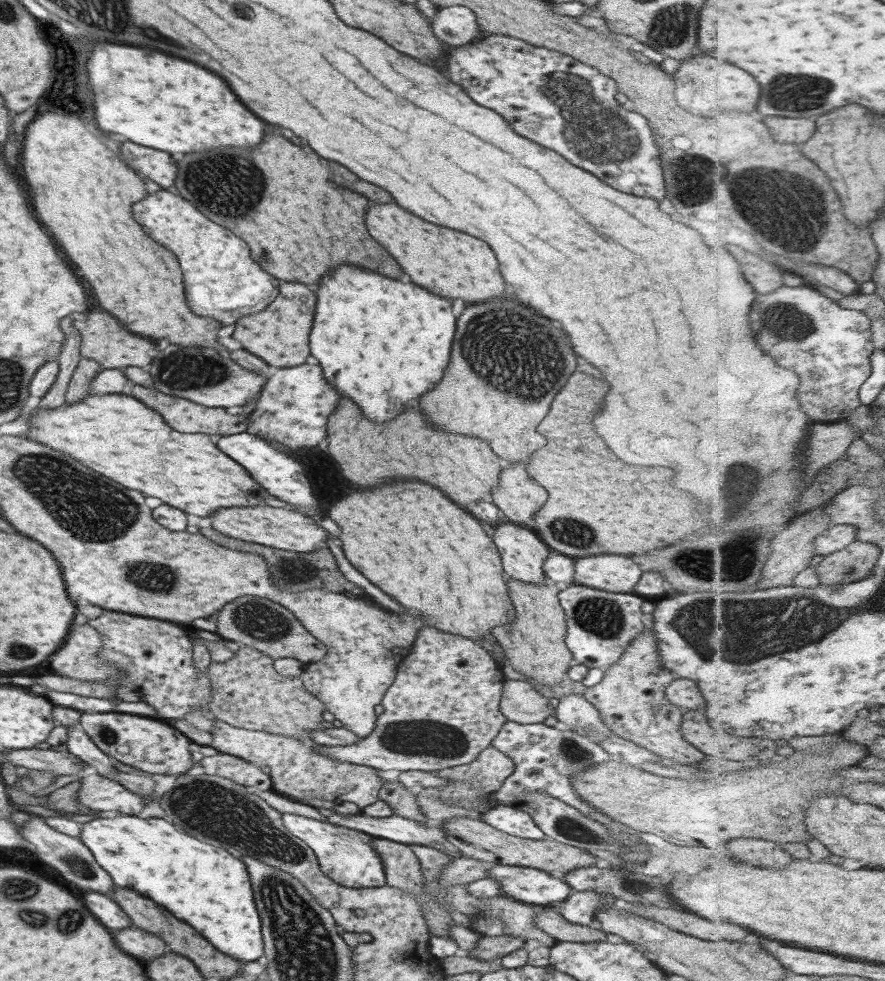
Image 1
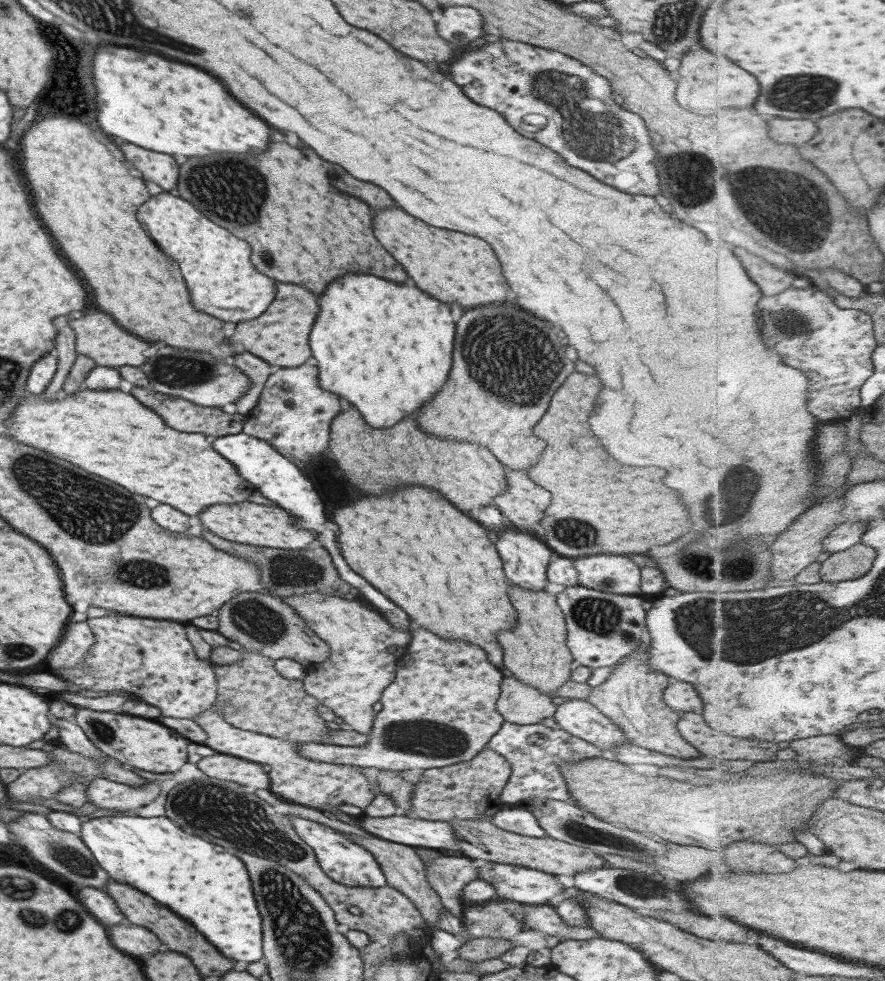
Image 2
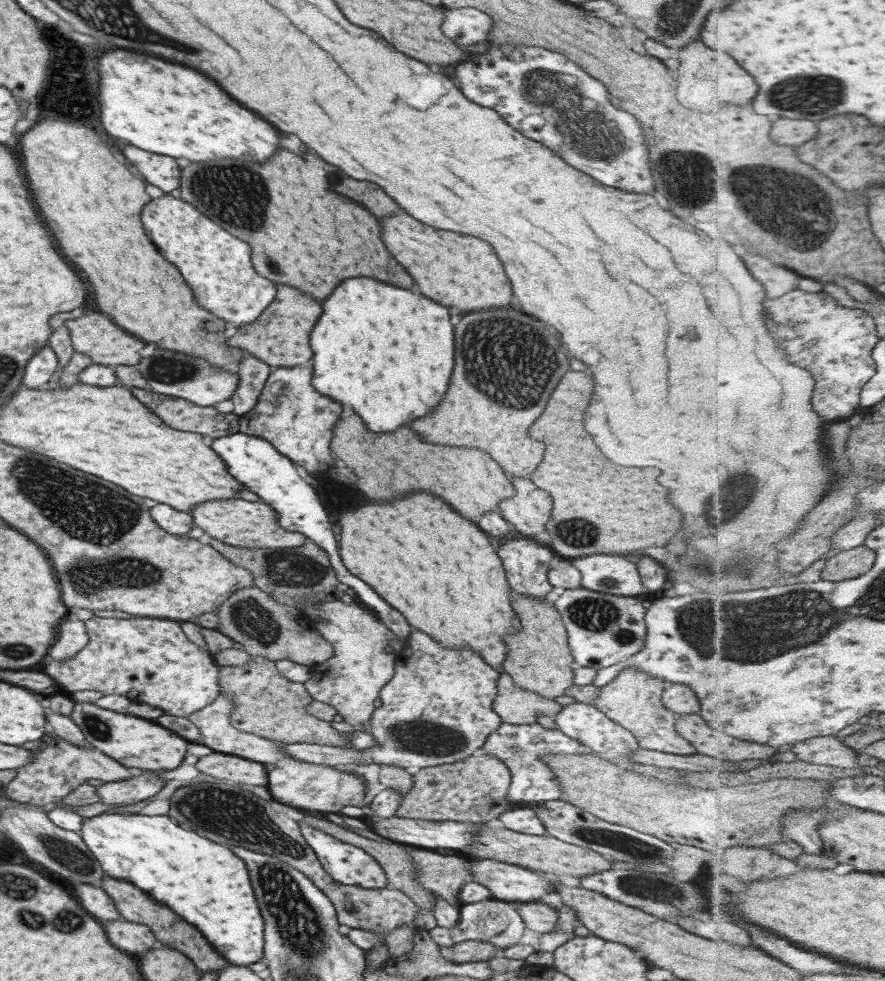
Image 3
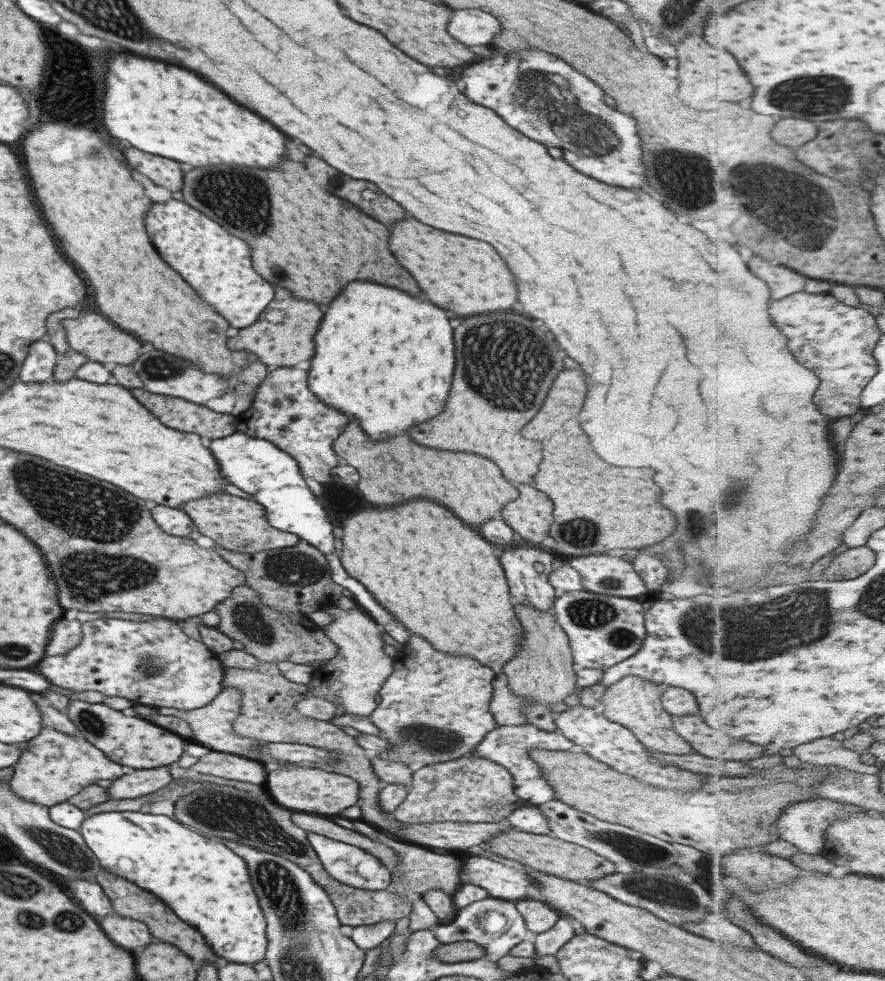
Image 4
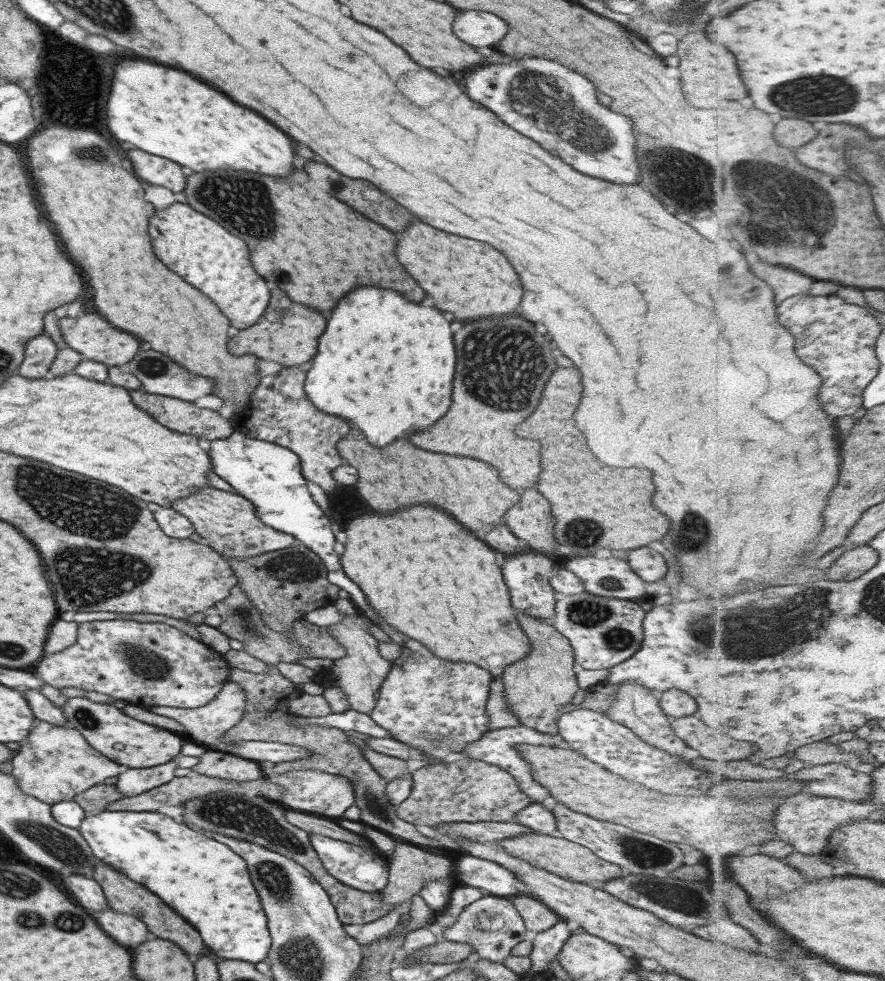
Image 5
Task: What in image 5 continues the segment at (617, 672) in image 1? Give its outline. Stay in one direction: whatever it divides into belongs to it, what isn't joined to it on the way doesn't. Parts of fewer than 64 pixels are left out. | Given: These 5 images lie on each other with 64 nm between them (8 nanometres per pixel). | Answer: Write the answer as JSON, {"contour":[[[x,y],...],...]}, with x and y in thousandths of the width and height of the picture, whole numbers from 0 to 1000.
{"contour":[[[715,694],[701,696],[696,705],[694,705],[694,709],[689,712],[687,725],[681,728],[692,736],[711,742],[718,750],[721,750],[733,761],[742,762],[756,770],[763,769],[763,772],[769,771],[776,765],[772,754],[767,754],[760,748],[757,742],[758,733],[747,725],[744,718],[744,706],[731,702],[729,699],[723,699]]]}

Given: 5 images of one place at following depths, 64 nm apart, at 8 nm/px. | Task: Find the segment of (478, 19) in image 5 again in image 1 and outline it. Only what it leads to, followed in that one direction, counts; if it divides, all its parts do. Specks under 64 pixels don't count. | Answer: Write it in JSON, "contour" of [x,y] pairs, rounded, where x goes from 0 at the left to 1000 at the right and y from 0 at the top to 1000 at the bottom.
{"contour":[[[516,5],[494,8],[486,27],[496,41],[512,48],[528,45],[545,36],[537,14],[530,8]]]}

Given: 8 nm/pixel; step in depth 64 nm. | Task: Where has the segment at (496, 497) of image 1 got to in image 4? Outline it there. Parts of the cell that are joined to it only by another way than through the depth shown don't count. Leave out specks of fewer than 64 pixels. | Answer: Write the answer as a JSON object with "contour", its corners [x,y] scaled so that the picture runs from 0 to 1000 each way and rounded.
{"contour":[[[583,493],[584,507],[568,515],[564,527],[595,555],[605,558],[618,546],[623,534],[620,508],[598,493]]]}

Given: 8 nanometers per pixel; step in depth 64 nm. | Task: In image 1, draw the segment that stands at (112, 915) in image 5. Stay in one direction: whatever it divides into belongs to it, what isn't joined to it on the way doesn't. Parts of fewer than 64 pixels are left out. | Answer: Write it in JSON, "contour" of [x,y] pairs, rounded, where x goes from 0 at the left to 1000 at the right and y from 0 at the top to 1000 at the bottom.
{"contour":[[[150,946],[134,948],[134,950],[130,950],[128,956],[132,958],[132,964],[139,970],[150,972],[155,977],[164,977],[164,979],[173,979],[173,977],[184,975],[184,972],[191,970],[191,966],[184,958],[180,958],[173,952],[159,950],[159,948],[150,948]]]}

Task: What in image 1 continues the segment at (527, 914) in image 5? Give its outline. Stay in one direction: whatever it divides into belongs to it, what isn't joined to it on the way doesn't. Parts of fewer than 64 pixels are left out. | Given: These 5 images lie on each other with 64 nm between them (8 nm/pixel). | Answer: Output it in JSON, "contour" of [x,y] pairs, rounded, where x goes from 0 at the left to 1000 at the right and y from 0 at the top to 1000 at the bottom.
{"contour":[[[614,925],[602,934],[605,944],[616,952],[624,954],[627,960],[681,960],[684,951],[672,943],[653,943],[641,940],[631,930],[621,925]]]}

